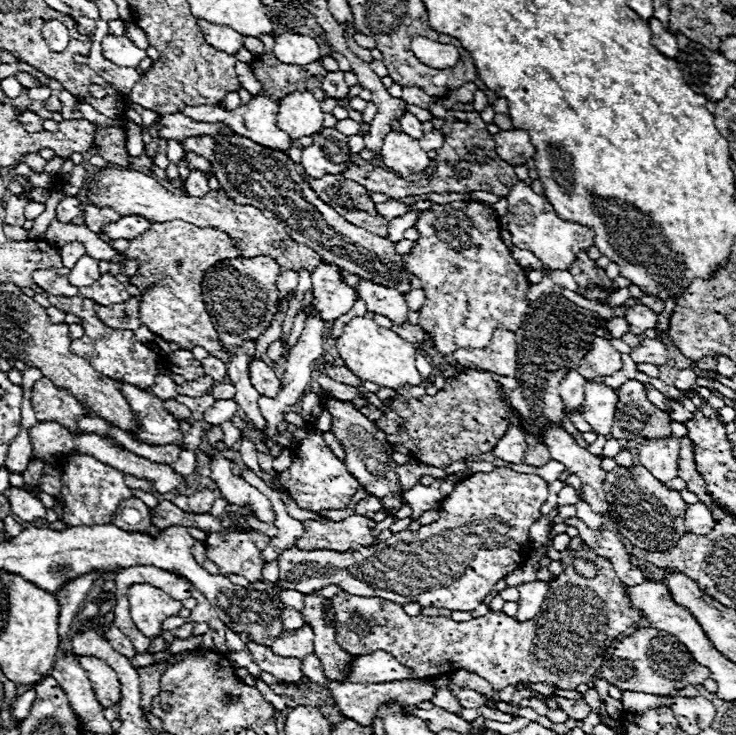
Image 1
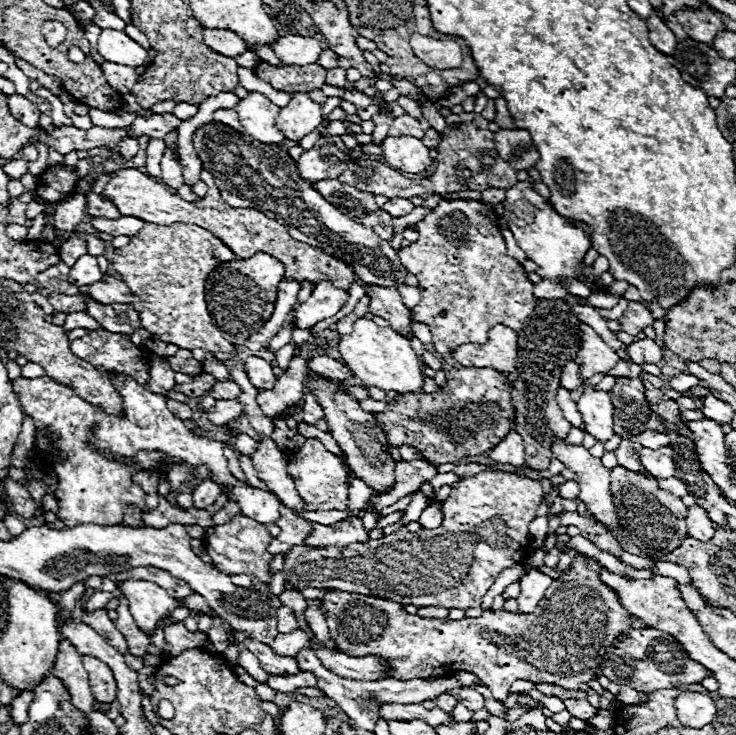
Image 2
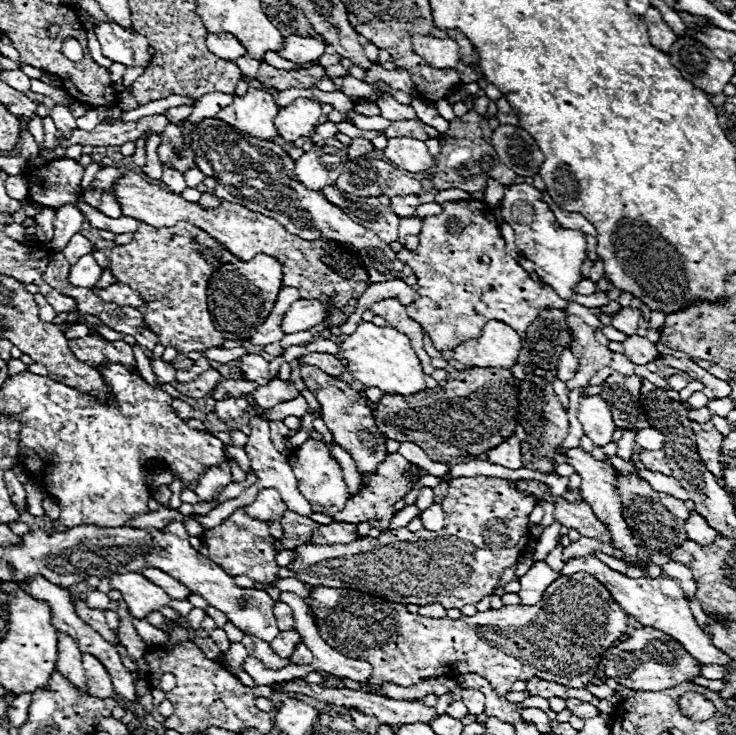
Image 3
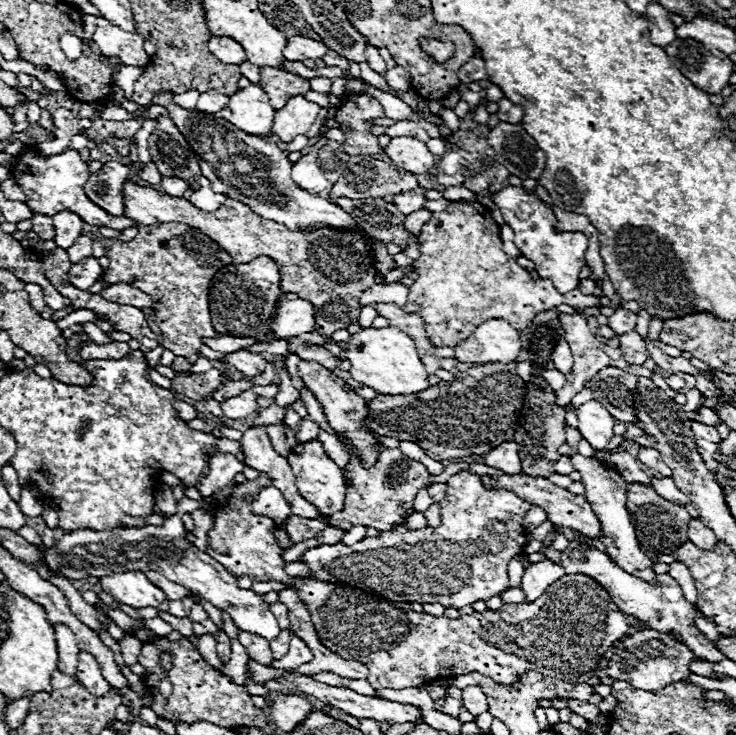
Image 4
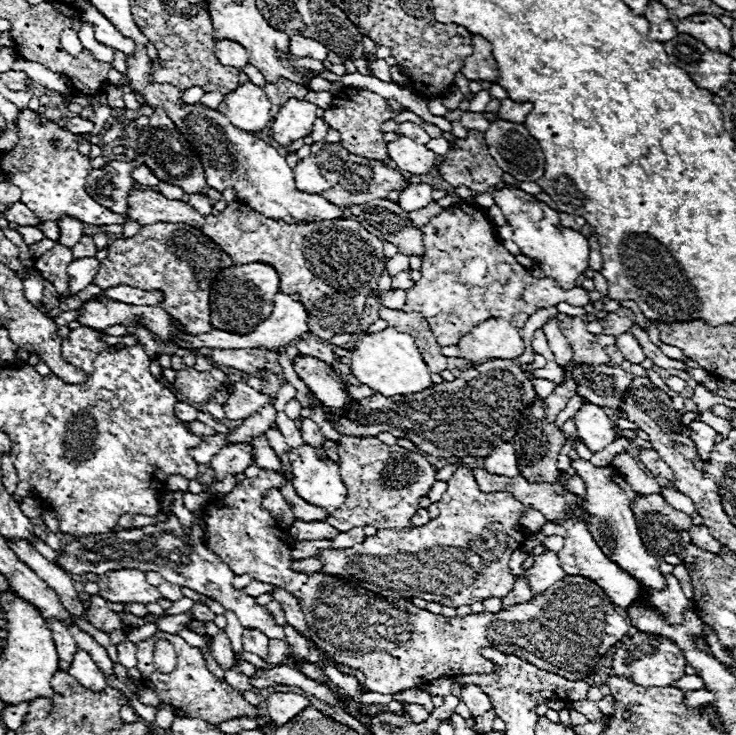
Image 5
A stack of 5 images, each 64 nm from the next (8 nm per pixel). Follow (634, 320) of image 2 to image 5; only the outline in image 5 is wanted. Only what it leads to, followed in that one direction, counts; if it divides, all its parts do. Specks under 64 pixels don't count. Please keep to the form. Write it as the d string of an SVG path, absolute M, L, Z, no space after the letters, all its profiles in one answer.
M620 308L620 310L616 310L616 312L608 312L608 314L600 320L600 324L602 324L602 328L604 328L604 334L620 336L622 332L628 332L628 330L630 330L630 326L634 324L634 320L636 320L636 316L634 316L632 310Z

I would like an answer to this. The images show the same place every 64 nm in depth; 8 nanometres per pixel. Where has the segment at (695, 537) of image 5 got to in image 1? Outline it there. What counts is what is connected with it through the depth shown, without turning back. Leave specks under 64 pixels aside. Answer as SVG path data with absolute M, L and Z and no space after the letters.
M700 502L686 506L684 520L686 520L686 528L690 532L694 532L696 536L702 536L706 532L712 532L712 528L716 524L714 518L712 518L712 514L710 514L710 510L704 504L700 504Z

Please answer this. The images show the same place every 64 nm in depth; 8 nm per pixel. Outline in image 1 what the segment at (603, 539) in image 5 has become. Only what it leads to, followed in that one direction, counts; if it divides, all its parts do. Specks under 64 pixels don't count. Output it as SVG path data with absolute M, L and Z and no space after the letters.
M556 426L544 432L544 444L552 454L552 460L562 462L566 470L574 472L582 480L582 494L592 512L604 516L610 504L606 502L606 492L602 490L606 470L602 470L600 458L590 454L586 448L580 448L566 430L560 430Z

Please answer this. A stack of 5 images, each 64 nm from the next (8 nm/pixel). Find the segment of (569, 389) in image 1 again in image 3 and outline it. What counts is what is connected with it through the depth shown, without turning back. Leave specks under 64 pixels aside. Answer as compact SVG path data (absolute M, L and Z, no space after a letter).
M566 348L566 352L562 352L562 356L560 356L560 360L558 360L558 378L562 380L562 382L568 382L570 380L570 376L574 376L574 372L576 372L576 358L572 356L572 352Z

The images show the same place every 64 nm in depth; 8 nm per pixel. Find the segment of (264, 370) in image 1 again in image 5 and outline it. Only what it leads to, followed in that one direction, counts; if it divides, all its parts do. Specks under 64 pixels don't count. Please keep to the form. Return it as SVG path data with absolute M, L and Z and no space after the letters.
M246 348L246 350L210 350L208 356L212 362L220 364L220 366L230 366L248 374L256 374L256 370L262 370L266 364L264 358L264 350L256 350L256 348Z

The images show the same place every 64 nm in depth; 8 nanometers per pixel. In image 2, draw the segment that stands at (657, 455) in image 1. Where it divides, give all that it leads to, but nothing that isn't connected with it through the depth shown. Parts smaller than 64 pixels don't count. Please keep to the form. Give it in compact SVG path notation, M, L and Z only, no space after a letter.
M670 446L650 450L650 448L640 448L638 452L642 466L652 474L660 478L670 478L674 476L674 450Z

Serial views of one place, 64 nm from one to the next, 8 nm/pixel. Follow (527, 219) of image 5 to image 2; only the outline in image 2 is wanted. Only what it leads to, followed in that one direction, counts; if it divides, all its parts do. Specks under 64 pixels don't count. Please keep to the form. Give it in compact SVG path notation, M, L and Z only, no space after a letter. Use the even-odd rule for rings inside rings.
M518 182L506 190L504 220L514 234L516 244L526 252L530 260L538 264L538 274L552 282L562 282L562 278L576 278L576 270L590 248L590 240L584 230L572 228L536 190L532 182ZM568 295L564 298L566 303L576 313L582 322L591 326L593 330L601 336L601 338L613 349L626 350L626 345L620 342L607 327L607 320L604 319L595 308L591 306L581 306L576 300L575 296Z

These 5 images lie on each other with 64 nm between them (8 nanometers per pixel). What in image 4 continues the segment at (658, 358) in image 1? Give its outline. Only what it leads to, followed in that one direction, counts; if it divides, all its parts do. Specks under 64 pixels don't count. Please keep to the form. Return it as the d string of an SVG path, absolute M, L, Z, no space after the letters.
M626 332L620 338L620 350L624 354L624 360L628 364L644 364L648 360L648 352L646 352L646 344L642 340L640 334L636 332Z

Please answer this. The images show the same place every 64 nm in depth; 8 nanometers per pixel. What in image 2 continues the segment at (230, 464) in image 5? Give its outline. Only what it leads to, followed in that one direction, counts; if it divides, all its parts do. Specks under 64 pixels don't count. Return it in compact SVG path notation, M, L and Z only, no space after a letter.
M206 478L202 484L196 486L196 490L192 492L194 496L194 506L196 508L208 508L210 504L214 504L214 500L220 496L222 488L220 484L216 484L212 478Z

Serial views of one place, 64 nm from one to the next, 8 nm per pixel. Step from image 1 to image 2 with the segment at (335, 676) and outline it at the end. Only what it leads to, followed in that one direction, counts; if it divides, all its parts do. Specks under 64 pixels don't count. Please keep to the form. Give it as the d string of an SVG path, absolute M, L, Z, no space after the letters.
M308 600L308 608L306 608L306 622L308 626L314 630L316 638L320 644L324 644L326 648L336 648L336 644L332 642L330 634L328 634L328 626L326 626L326 618L320 610L320 602L318 600Z

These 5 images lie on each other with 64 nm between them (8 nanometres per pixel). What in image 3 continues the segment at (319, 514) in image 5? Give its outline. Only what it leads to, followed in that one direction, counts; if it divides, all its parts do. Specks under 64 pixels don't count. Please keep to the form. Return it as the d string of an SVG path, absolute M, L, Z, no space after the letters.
M252 414L252 420L250 420L250 434L248 434L248 442L244 446L248 458L250 458L250 466L252 470L258 474L258 486L260 488L276 488L282 496L282 500L286 502L288 510L300 514L300 516L310 516L312 514L312 506L310 502L300 494L298 486L296 486L296 476L292 472L292 468L288 466L288 458L282 456L272 440L270 440L270 424L262 418L262 414Z

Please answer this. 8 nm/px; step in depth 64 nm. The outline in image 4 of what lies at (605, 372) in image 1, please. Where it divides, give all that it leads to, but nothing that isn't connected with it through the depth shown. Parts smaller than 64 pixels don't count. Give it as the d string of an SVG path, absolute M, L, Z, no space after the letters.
M558 314L558 322L562 324L564 338L574 354L574 366L566 374L564 386L556 392L556 404L564 408L570 404L572 396L584 388L584 382L588 382L600 368L610 366L610 358L602 350L602 344L596 340L596 336L588 330L588 324L582 316Z

